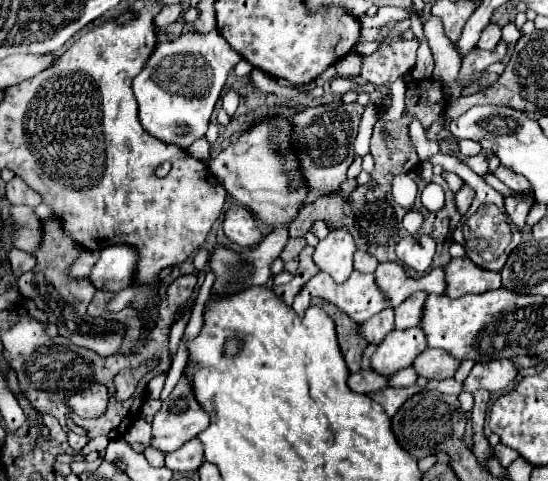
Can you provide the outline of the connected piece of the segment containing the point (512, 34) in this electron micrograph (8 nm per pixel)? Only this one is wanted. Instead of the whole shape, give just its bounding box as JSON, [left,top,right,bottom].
[501,22,522,46]

